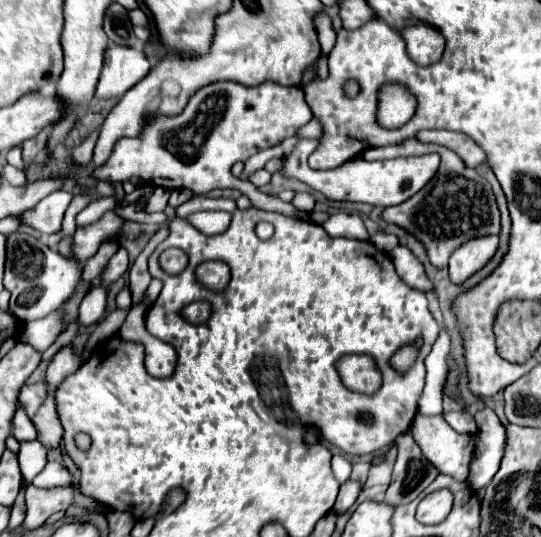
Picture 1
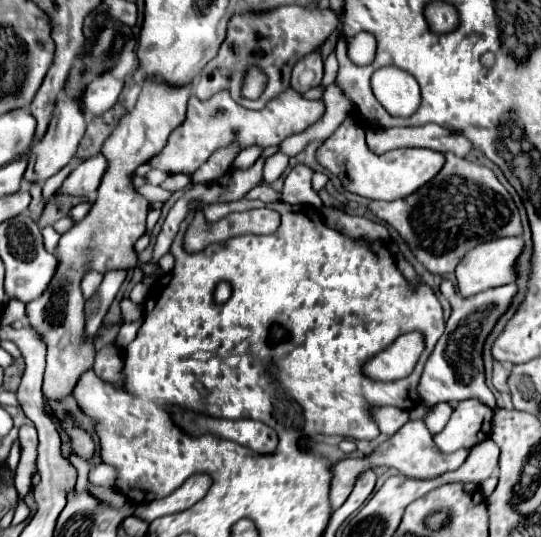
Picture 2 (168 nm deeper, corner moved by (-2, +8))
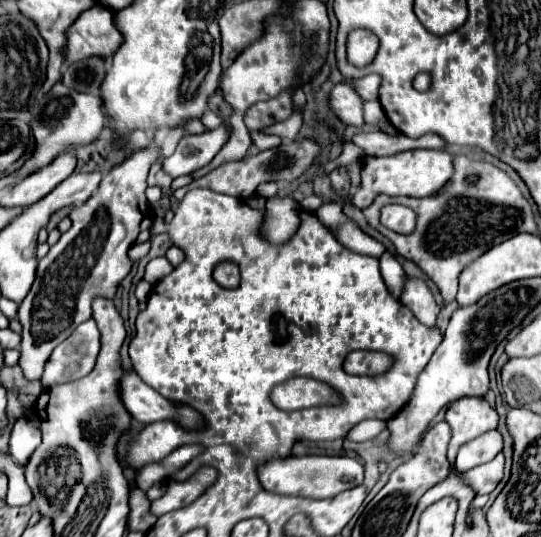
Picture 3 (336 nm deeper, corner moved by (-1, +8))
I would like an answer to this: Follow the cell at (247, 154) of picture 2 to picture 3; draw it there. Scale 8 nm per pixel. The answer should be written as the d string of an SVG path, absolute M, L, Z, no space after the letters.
M259 131L250 133L253 144L260 150L273 149L281 145L281 138L276 135L265 135Z

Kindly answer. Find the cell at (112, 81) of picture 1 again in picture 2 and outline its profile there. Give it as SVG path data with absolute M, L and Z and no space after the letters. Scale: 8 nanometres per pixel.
M104 71L104 73L96 75L86 85L86 93L82 97L84 111L88 111L92 115L100 115L100 113L108 111L116 103L122 89L124 89L124 79L114 77L112 71Z

